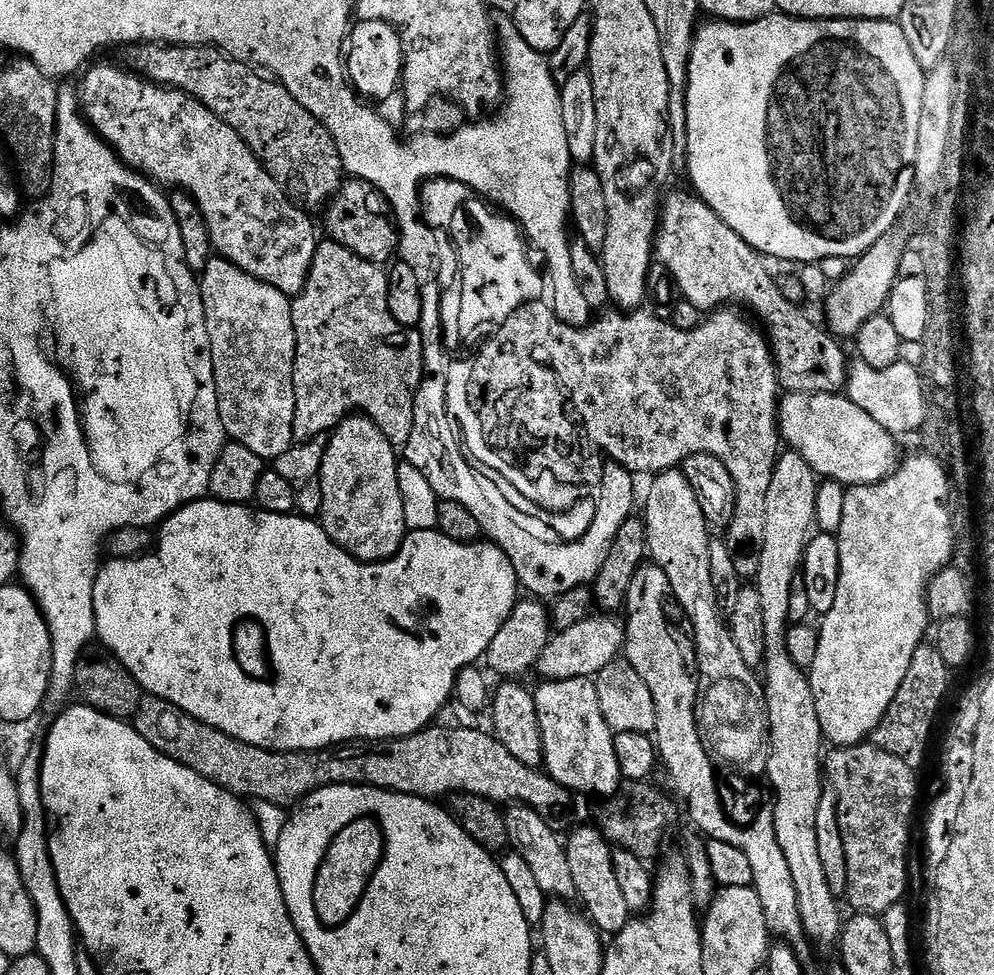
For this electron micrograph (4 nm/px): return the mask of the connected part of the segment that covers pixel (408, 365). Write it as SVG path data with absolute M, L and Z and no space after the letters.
M321 239L316 245L306 286L292 300L292 321L296 335L293 441L306 441L316 435L331 433L347 416L360 413L375 422L393 448L403 450L410 442L415 396L423 380L423 346L415 327L396 321L394 305L388 298L387 271L346 250L346 246L338 242Z

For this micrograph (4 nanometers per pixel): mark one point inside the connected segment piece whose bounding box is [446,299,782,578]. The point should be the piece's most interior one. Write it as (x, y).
(653, 394)

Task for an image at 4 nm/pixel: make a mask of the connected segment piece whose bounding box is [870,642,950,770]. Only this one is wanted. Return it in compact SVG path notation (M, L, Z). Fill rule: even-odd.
M925 642L916 648L910 668L906 670L906 678L902 678L902 686L898 686L894 702L890 702L882 722L872 733L871 743L894 754L894 758L902 758L906 766L917 770L923 769L924 755L928 752L928 739L932 736L932 727L936 724L940 703L948 692L948 675L949 666L942 660L935 646Z

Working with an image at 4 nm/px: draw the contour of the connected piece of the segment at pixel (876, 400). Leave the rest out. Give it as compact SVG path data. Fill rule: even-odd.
M897 362L885 368L853 363L848 369L846 395L854 402L854 406L866 410L866 414L870 414L870 418L874 418L874 422L878 422L878 426L882 426L886 431L893 434L901 434L900 432L916 434L924 425L930 404L928 400L924 401L926 384L917 365L904 363Z

